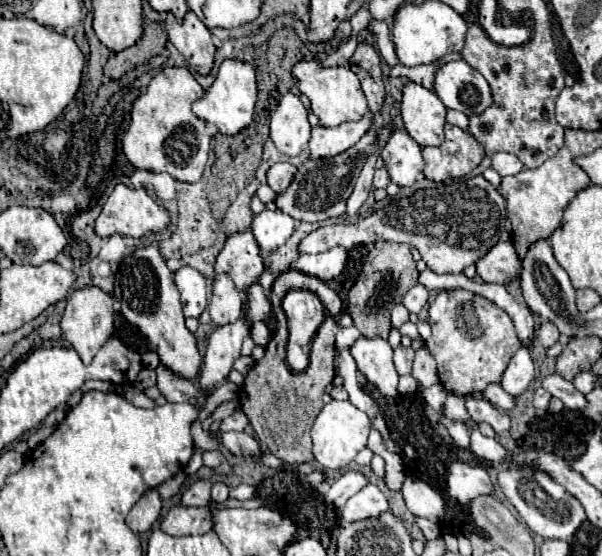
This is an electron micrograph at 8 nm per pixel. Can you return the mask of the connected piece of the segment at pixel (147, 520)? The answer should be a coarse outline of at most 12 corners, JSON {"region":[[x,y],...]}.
{"region":[[147,490],[127,516],[141,534],[161,516],[157,490]]}

